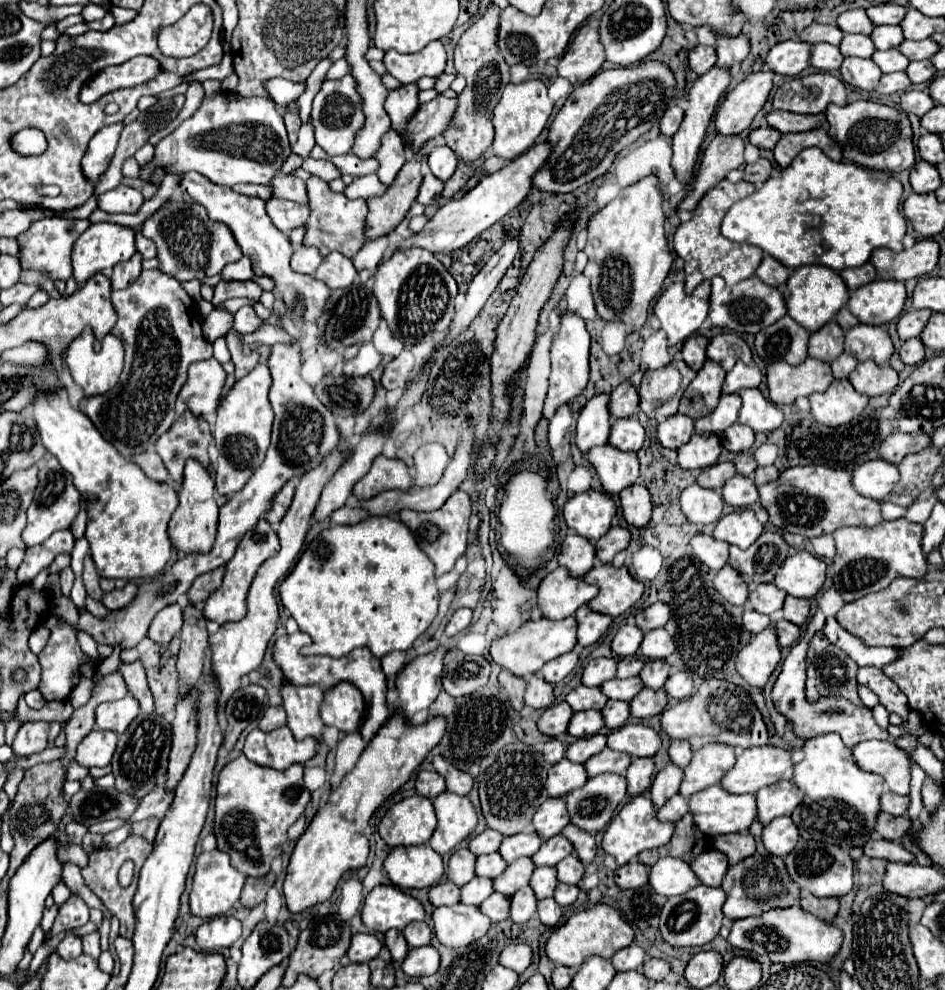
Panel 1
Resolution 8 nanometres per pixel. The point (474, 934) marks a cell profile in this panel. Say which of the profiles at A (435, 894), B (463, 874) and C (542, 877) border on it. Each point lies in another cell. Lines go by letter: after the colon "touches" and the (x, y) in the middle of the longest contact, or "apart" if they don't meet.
A: touches (447, 905)
B: apart
C: apart

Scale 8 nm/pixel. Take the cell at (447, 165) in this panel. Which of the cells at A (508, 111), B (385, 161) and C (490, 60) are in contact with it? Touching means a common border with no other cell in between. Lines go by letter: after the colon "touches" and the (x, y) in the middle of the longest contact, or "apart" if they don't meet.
A: apart
B: apart
C: touches (453, 151)

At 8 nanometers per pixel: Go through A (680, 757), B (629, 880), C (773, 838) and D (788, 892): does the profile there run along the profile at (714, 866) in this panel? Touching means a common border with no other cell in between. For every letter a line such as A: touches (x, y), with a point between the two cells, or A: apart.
A: apart
B: apart
C: apart
D: touches (724, 876)

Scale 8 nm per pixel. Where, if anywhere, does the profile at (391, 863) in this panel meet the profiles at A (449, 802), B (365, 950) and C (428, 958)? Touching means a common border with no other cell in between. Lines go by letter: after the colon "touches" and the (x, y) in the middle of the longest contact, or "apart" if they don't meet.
A: touches (433, 849)
B: apart
C: apart

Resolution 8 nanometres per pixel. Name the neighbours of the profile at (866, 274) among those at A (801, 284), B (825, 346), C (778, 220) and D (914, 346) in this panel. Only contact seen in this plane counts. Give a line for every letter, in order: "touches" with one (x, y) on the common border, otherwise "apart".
A: touches (843, 280)
B: apart
C: touches (854, 266)
D: apart

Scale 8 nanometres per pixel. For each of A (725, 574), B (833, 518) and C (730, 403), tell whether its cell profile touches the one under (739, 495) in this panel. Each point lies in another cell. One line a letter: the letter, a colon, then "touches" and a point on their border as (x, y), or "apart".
A: apart
B: touches (758, 493)
C: apart

